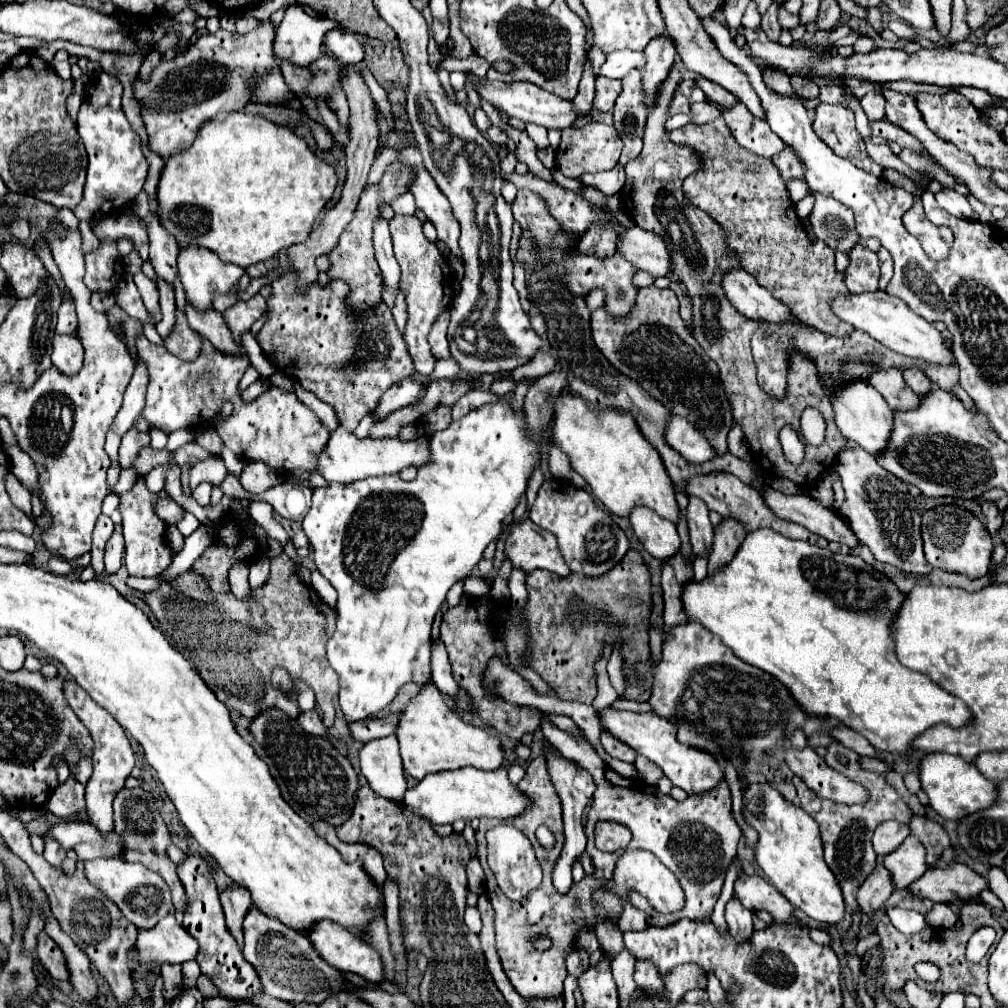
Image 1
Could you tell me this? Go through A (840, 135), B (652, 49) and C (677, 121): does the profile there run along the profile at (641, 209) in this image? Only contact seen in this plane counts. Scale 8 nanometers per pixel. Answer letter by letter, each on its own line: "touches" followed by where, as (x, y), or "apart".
A: apart
B: touches (663, 81)
C: touches (665, 123)

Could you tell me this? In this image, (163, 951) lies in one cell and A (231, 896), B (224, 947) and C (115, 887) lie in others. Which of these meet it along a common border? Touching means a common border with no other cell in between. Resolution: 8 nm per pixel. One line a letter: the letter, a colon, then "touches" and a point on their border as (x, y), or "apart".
A: apart
B: touches (193, 938)
C: touches (152, 926)

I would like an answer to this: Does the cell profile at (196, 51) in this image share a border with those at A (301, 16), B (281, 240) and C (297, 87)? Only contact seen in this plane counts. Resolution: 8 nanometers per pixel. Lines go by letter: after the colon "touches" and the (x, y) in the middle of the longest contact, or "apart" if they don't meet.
A: touches (272, 49)
B: touches (199, 129)
C: touches (285, 80)

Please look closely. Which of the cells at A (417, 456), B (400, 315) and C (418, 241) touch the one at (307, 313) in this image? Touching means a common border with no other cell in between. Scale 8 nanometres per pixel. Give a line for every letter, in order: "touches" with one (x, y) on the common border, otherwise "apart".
A: touches (346, 429)
B: touches (395, 323)
C: touches (408, 352)

